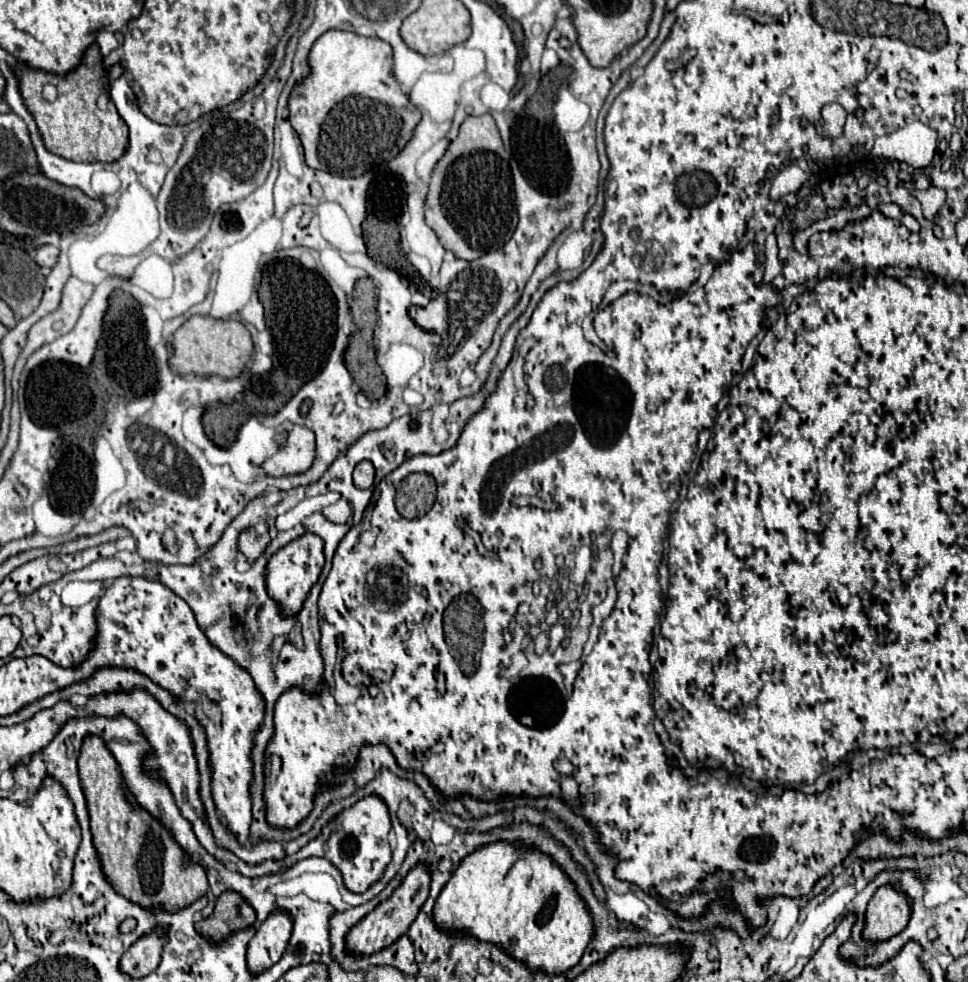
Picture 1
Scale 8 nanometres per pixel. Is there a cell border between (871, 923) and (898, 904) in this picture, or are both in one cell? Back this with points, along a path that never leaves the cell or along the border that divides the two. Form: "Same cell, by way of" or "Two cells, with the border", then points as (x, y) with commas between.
Same cell, by way of (880, 906)

